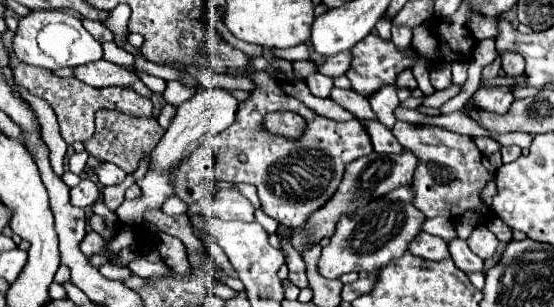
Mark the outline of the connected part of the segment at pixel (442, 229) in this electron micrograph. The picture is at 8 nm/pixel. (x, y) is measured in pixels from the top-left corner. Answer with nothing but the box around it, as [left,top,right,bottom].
[423,216,455,242]

